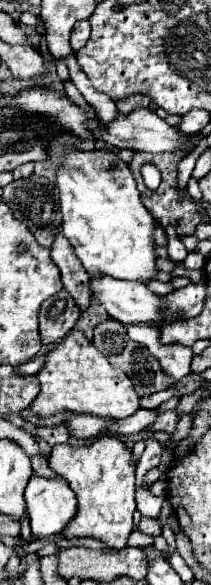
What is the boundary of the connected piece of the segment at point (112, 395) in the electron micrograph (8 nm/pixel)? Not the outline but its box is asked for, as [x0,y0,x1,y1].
[29,331,139,419]

